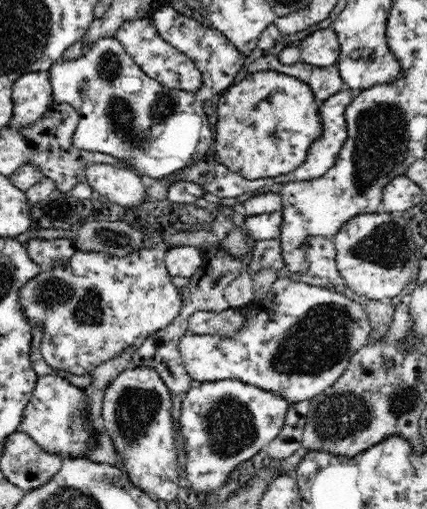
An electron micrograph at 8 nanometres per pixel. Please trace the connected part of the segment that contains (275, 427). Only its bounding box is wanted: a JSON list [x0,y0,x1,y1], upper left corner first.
[180,379,289,493]

